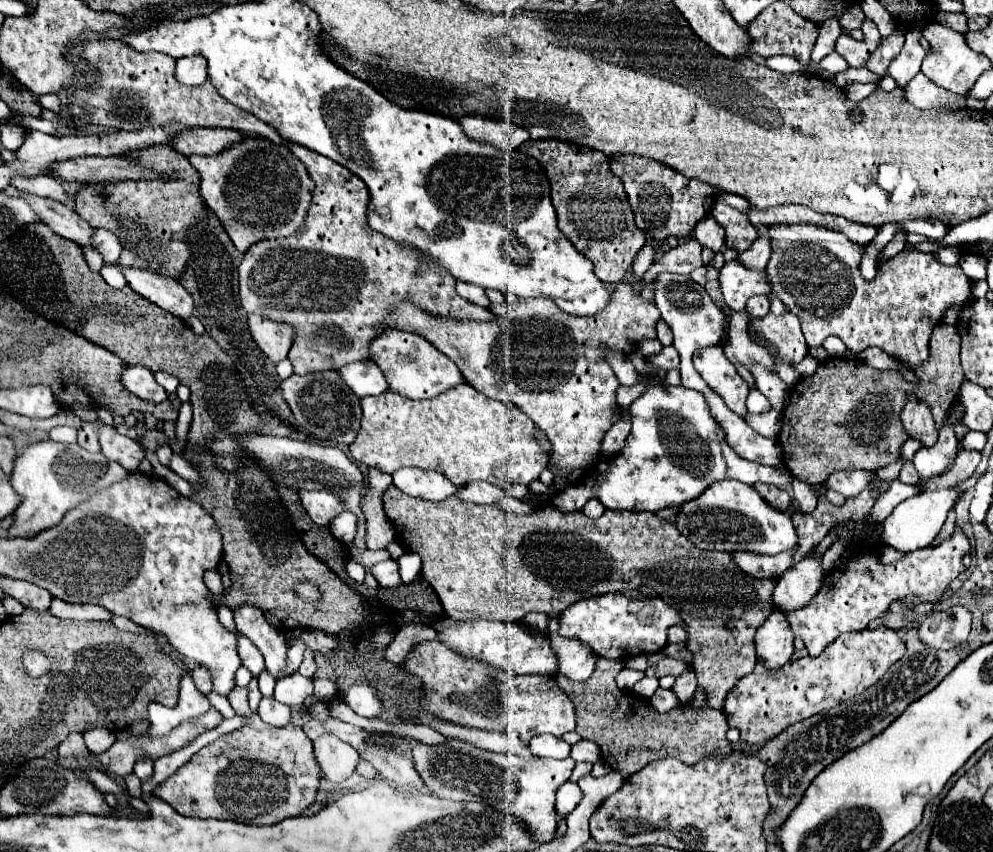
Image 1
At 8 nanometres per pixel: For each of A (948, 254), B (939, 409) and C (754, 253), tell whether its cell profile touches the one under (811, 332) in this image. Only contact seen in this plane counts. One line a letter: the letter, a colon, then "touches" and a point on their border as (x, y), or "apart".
A: touches (944, 262)
B: touches (928, 346)
C: touches (769, 248)

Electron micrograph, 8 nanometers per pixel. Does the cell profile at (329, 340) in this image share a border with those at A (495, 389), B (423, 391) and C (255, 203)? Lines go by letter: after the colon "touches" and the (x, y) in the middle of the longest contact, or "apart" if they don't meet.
A: touches (434, 313)
B: touches (371, 341)
C: touches (306, 210)

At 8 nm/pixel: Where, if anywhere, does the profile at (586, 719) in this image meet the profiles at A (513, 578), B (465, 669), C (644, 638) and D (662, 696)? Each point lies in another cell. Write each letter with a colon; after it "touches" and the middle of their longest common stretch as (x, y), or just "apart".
A: touches (713, 708)
B: touches (569, 698)
C: touches (611, 658)
D: touches (659, 710)

